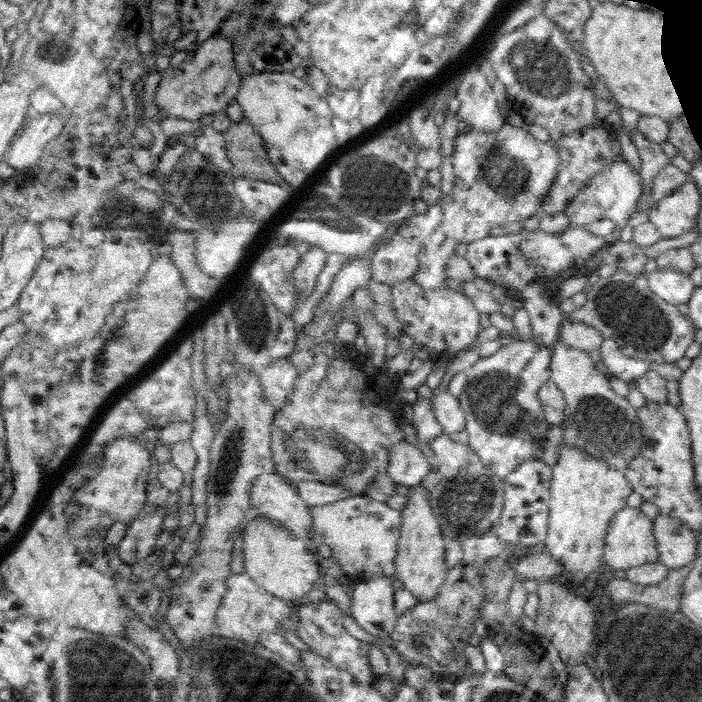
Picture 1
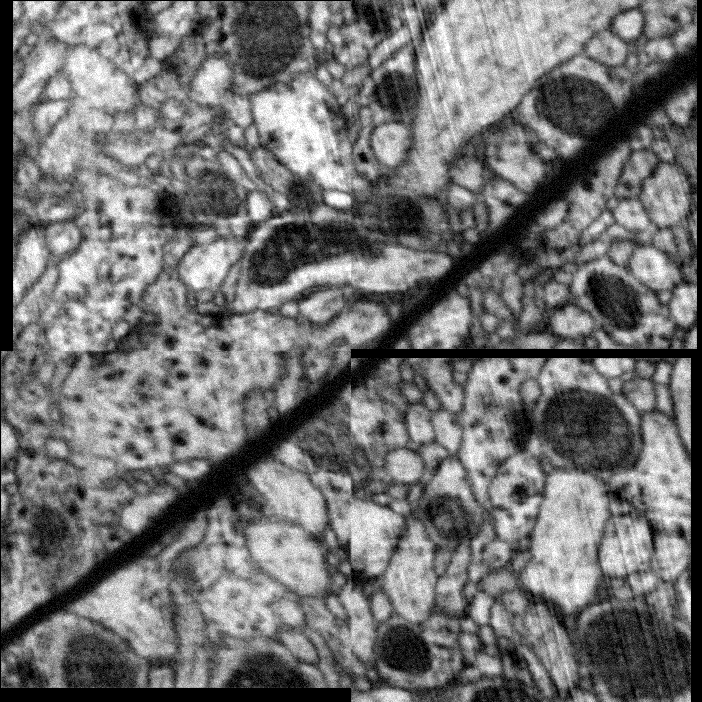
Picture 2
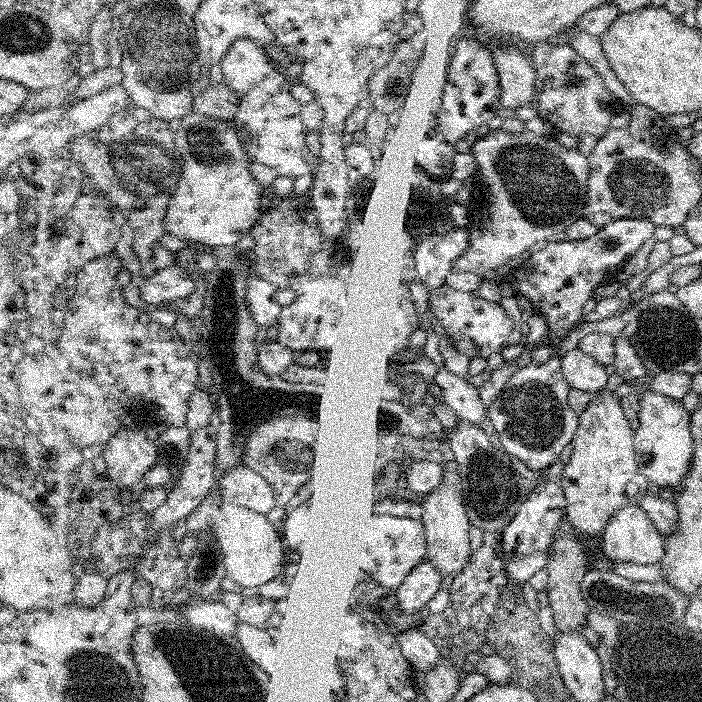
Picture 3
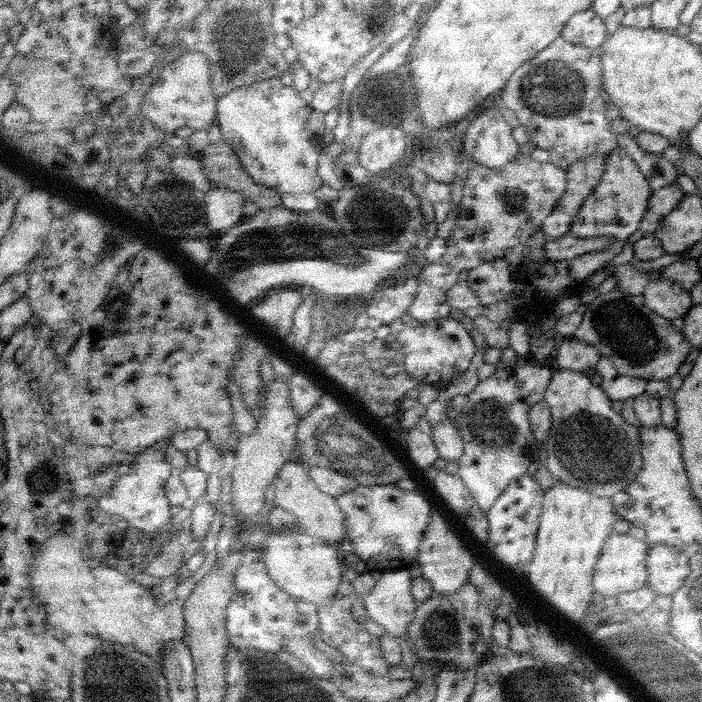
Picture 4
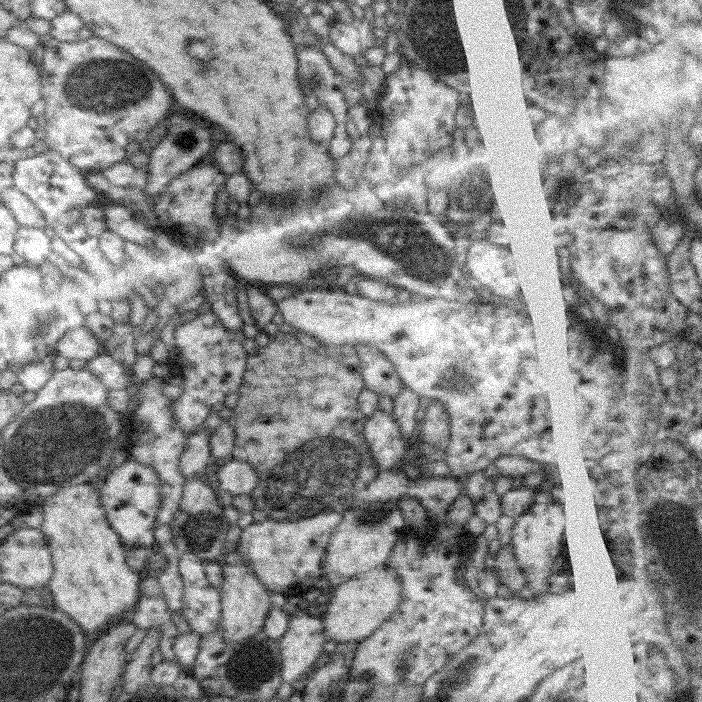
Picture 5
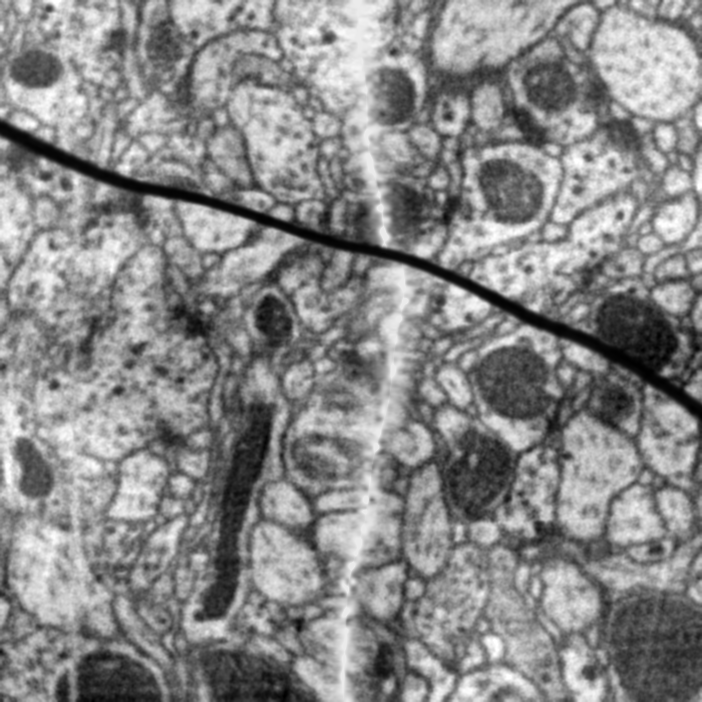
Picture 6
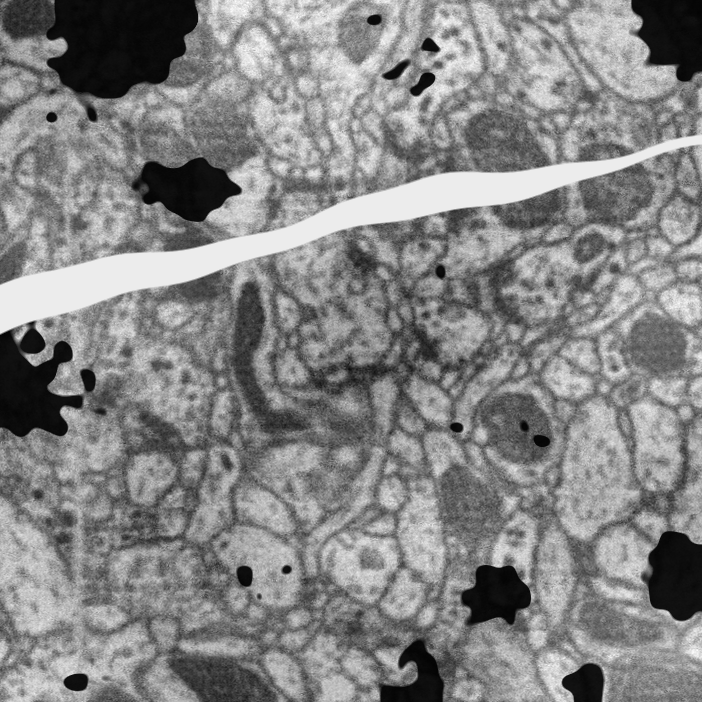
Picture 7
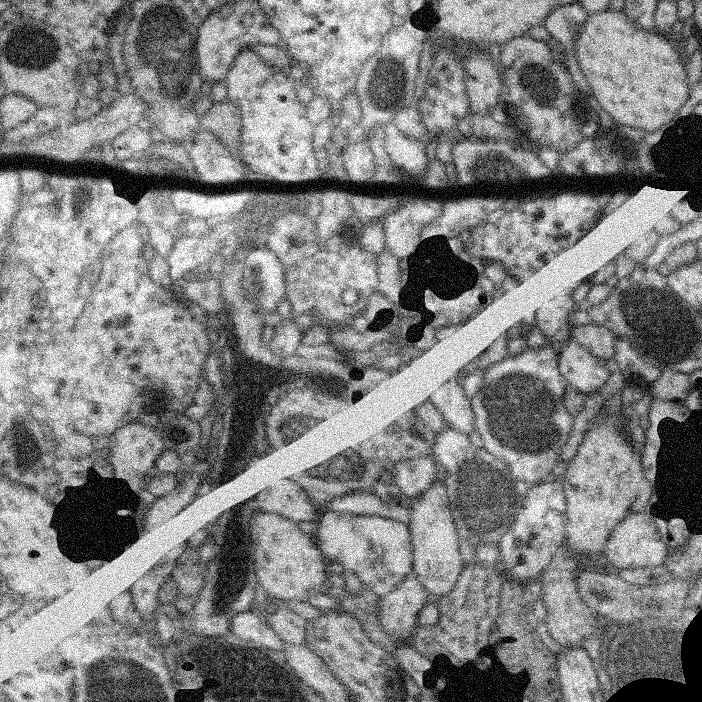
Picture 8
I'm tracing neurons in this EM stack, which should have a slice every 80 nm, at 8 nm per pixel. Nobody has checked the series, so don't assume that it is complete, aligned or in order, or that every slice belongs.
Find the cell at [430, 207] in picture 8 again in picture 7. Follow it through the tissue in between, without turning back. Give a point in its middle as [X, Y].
[419, 255]

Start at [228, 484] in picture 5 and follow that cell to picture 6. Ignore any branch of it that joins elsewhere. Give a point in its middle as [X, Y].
[415, 445]

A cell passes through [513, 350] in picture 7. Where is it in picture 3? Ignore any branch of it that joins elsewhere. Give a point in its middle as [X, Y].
[496, 383]

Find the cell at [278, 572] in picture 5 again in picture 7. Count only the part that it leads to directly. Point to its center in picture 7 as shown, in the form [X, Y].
[362, 565]

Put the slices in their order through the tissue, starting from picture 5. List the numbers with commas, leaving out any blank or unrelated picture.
5, 2, 4, 1, 6, 8, 3, 7

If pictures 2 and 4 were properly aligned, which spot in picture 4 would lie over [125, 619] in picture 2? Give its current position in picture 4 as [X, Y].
[146, 645]

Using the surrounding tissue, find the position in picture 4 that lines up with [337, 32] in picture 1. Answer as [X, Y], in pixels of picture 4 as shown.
[320, 35]

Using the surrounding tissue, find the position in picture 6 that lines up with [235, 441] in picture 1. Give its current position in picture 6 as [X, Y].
[250, 451]

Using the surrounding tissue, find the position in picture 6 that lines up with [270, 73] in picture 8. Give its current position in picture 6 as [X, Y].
[273, 93]

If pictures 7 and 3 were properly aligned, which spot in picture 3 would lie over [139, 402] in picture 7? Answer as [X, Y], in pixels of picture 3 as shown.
[116, 376]

